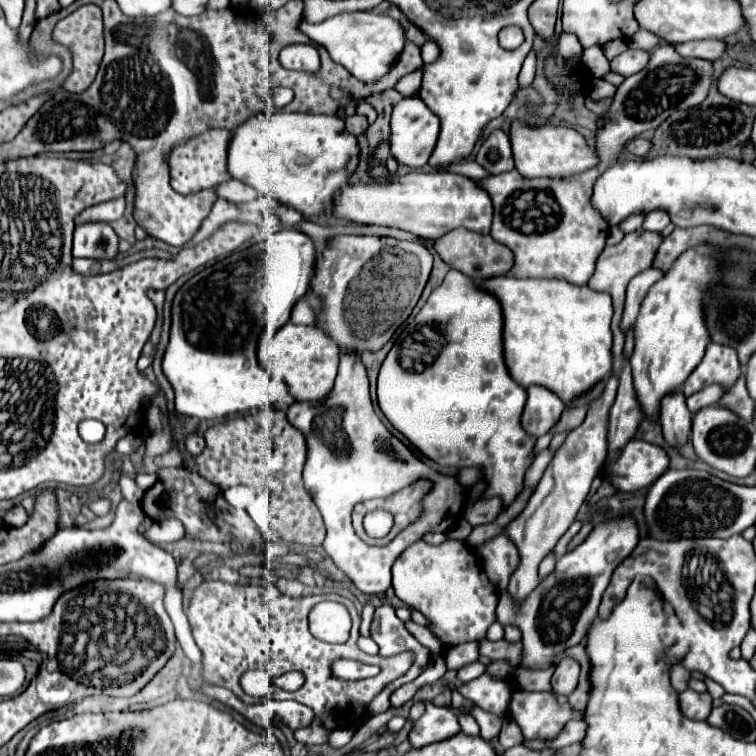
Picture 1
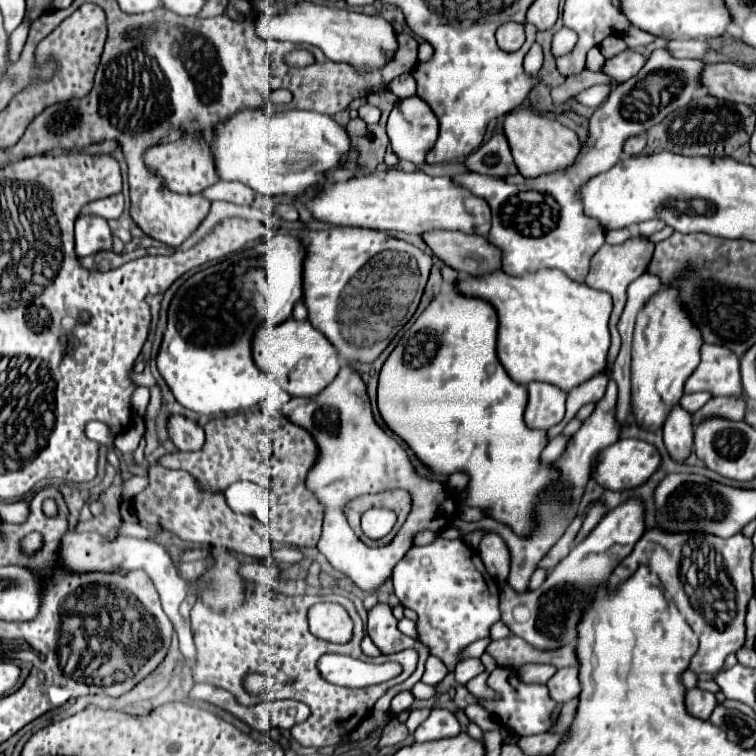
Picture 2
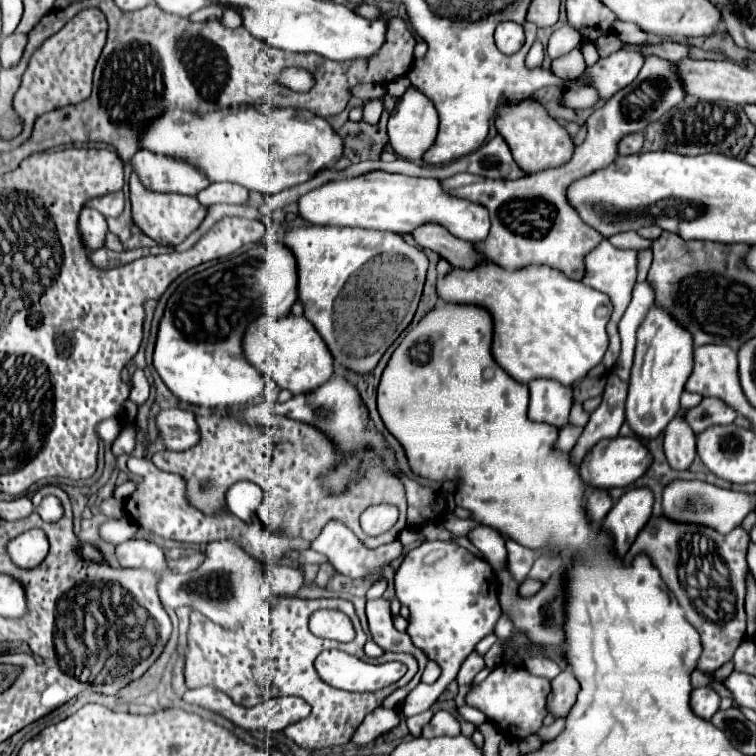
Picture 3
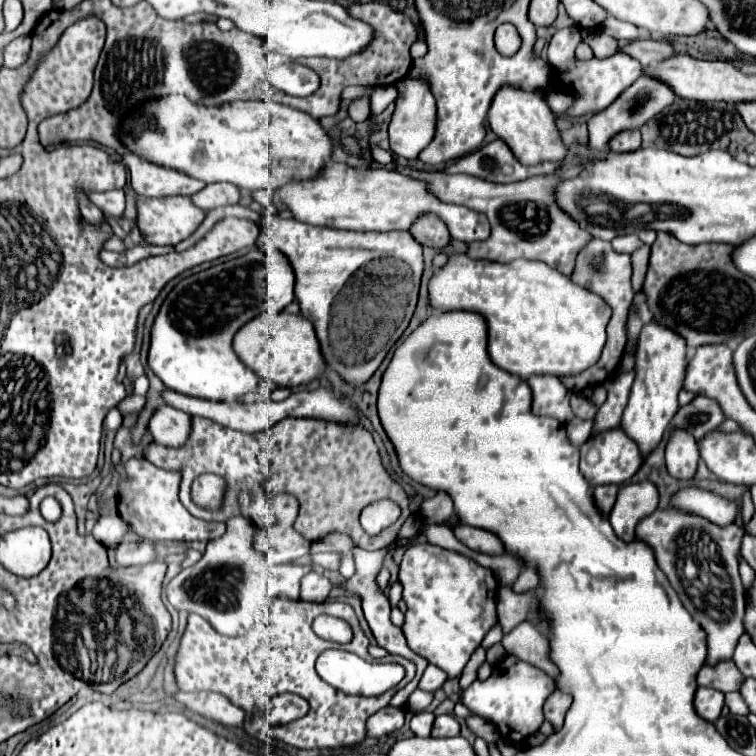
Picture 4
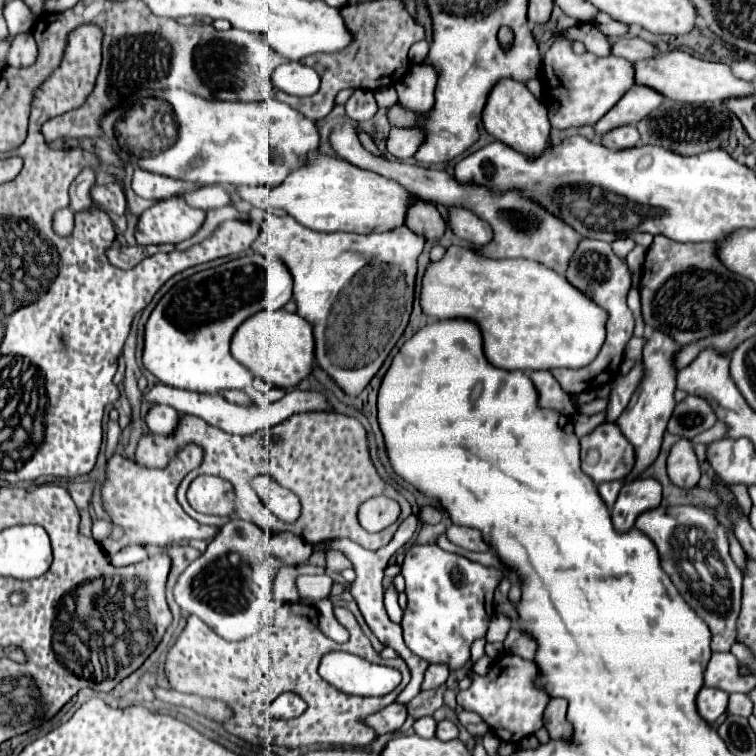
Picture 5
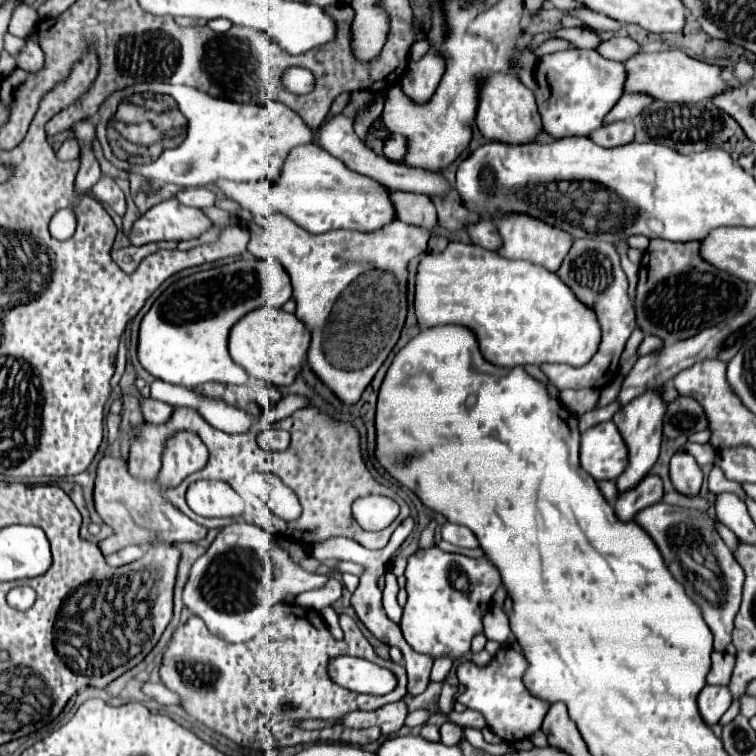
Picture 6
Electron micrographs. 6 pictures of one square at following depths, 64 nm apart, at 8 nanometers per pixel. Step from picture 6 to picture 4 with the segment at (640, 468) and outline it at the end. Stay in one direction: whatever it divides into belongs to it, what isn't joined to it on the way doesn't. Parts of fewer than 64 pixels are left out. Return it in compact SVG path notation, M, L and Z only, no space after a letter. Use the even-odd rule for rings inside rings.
M652 322L642 328L634 366L636 380L630 392L628 406L622 414L620 428L638 444L644 458L660 444L672 416L678 412L678 392L682 388L686 364L686 344L676 336L676 332L668 332L668 328L660 328Z

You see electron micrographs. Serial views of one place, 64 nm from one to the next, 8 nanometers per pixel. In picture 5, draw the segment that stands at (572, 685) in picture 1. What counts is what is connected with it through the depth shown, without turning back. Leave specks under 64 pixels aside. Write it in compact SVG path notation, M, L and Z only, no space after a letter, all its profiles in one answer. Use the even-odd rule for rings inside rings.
M552 698L544 712L544 728L552 740L572 740L572 726L566 720L568 702L562 698Z

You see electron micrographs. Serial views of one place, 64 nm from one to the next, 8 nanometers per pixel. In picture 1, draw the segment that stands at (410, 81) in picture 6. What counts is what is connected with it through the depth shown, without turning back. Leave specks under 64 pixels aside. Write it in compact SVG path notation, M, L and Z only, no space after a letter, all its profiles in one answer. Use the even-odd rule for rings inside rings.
M402 98L394 110L392 110L392 118L390 118L390 150L392 156L400 162L406 164L410 168L422 168L434 146L438 140L438 130L440 130L440 120L438 116L420 100L420 98Z

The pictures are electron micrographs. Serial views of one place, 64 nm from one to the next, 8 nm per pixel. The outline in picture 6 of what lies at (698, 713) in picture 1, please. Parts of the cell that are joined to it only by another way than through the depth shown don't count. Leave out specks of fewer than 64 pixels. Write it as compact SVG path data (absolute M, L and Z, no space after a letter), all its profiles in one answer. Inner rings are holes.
M704 686L698 696L698 708L708 726L714 726L730 708L732 694L726 686Z

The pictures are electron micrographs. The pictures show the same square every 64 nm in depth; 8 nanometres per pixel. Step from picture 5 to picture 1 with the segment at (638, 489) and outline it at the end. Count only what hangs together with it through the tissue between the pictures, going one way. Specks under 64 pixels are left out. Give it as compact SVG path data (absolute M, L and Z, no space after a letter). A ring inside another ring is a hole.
M622 514L618 518L610 518L598 524L580 546L558 558L554 572L546 576L526 600L516 602L508 592L500 594L496 616L500 624L520 628L524 644L522 666L548 668L552 666L556 654L580 644L588 632L588 624L592 624L598 614L600 598L614 568L636 548L640 540L638 534L638 524L632 516Z

